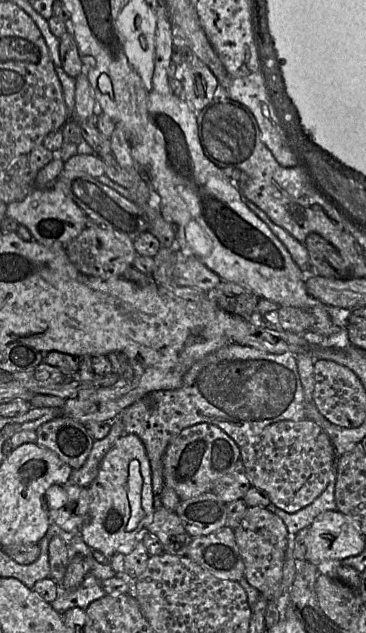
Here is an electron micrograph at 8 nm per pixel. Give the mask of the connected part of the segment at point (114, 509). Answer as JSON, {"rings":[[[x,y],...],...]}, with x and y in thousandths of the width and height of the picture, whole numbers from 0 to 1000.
{"rings":[[[339,686],[284,720],[257,760],[240,769],[249,784],[243,814],[213,840],[240,863],[295,880],[355,874],[410,828],[421,809],[415,744],[385,694]]]}

